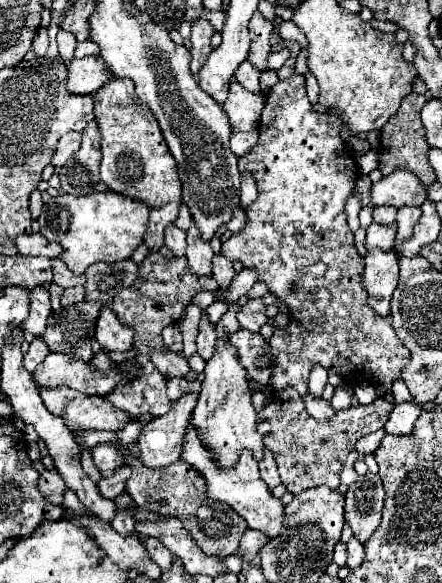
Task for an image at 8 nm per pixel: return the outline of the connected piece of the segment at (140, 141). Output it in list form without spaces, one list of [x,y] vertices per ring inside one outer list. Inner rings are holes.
[[[113,78],[109,84],[101,86],[93,98],[95,120],[101,130],[101,180],[111,192],[145,202],[151,208],[143,244],[151,252],[159,250],[163,246],[163,232],[175,222],[181,206],[181,180],[177,174],[177,162],[169,154],[155,116],[135,96],[131,80]]]

